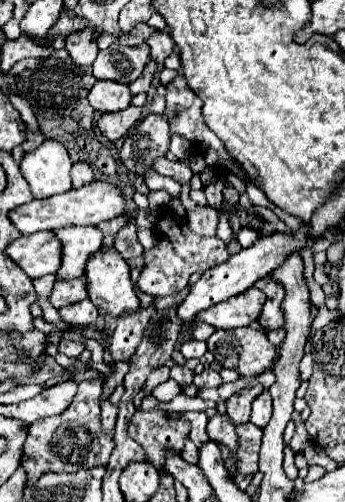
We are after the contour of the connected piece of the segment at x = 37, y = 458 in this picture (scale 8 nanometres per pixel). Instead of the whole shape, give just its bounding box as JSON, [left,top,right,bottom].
[21,376,113,486]

